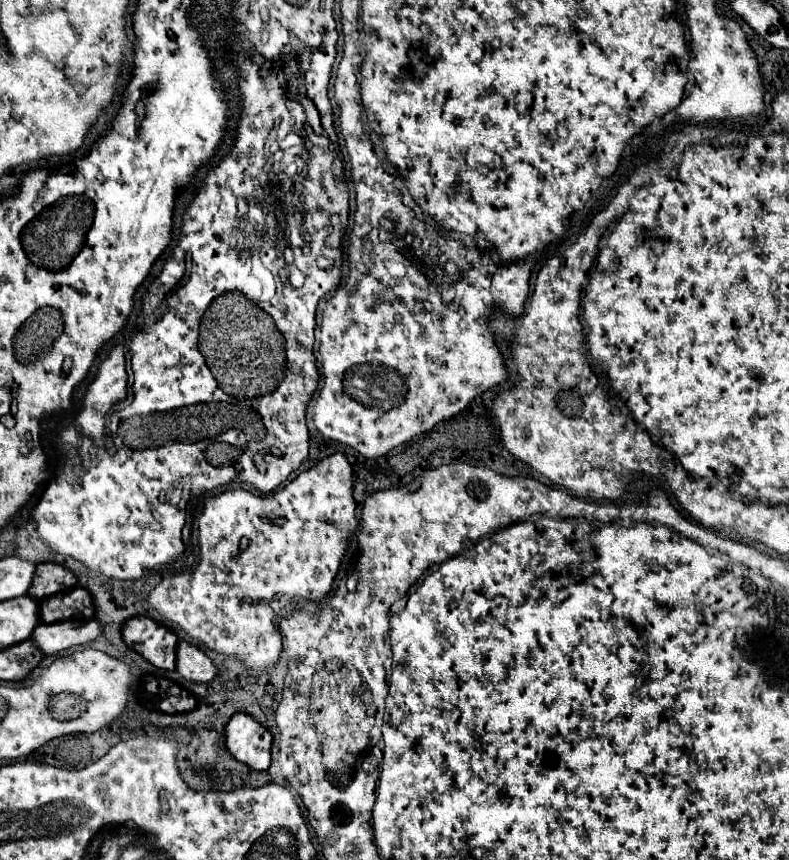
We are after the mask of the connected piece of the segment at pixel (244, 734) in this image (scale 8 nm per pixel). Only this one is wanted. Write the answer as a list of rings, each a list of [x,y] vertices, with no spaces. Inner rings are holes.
[[[235,713],[225,729],[227,751],[257,771],[269,769],[271,739],[271,733],[247,713]]]

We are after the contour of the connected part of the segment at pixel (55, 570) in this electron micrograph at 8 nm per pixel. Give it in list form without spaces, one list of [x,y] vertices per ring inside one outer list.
[[[39,563],[35,571],[35,581],[31,583],[31,589],[27,591],[27,595],[41,601],[43,597],[63,593],[67,589],[73,589],[75,585],[77,585],[75,575],[67,571],[63,565]]]

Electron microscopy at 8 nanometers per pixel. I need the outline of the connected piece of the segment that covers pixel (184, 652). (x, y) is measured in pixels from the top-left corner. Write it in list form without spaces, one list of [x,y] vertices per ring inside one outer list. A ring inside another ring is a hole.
[[[179,641],[175,653],[177,653],[175,669],[183,679],[197,681],[197,683],[209,683],[217,675],[217,667],[213,665],[213,661],[195,645],[187,641]]]

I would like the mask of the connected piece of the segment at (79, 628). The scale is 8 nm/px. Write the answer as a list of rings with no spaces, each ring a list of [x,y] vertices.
[[[91,619],[91,621],[83,621],[83,623],[77,623],[77,621],[39,623],[33,629],[31,639],[43,655],[53,655],[63,649],[89,643],[89,641],[97,639],[99,635],[101,635],[101,625],[95,619]]]

